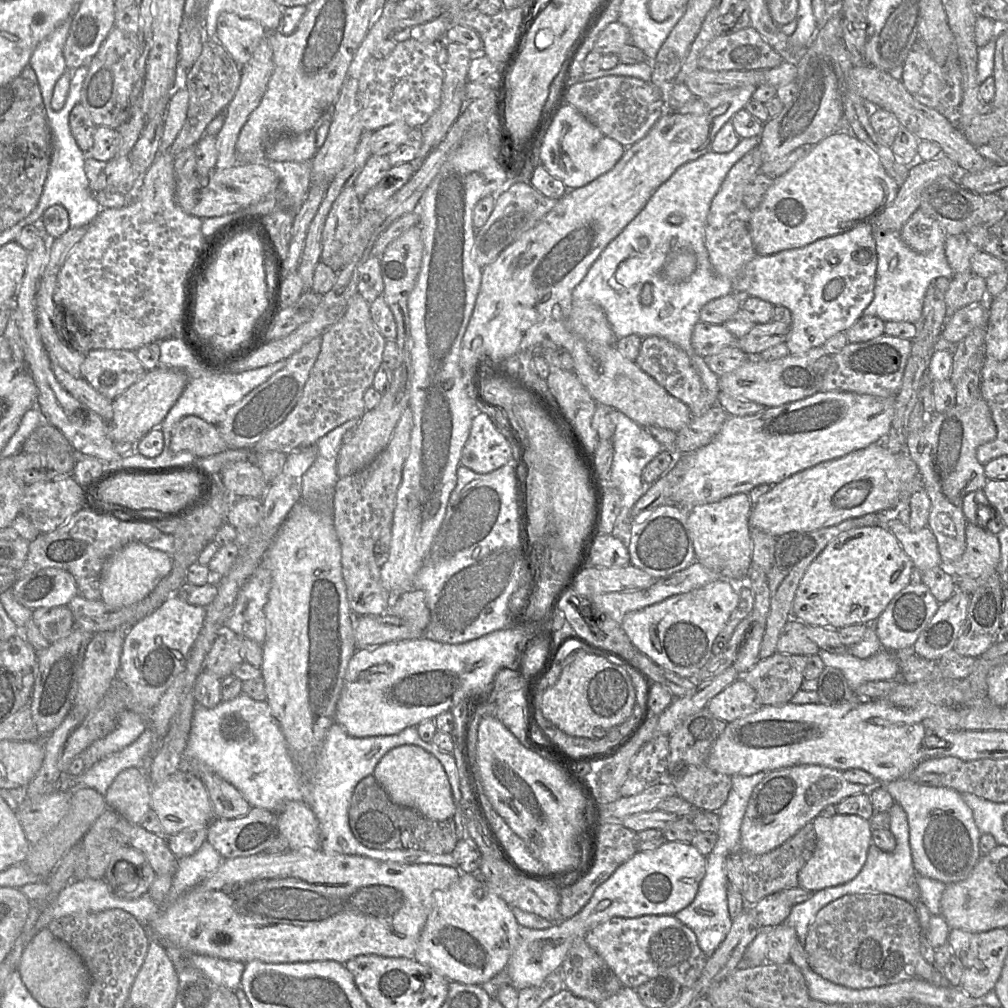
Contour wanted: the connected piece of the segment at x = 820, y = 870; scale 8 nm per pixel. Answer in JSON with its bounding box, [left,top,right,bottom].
[798,815,872,892]

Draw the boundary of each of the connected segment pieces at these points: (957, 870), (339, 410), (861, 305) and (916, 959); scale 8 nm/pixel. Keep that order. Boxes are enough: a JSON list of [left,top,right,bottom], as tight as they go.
[[877,777,981,885],[252,292,386,484],[731,223,878,354],[805,893,948,989]]

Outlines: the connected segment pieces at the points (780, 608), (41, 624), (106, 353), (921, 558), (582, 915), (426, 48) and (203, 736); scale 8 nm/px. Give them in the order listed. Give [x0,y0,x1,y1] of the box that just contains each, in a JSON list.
[[759,518,857,659],[31,605,74,644],[82,349,146,401],[885,514,942,579],[505,842,706,991],[358,38,444,131],[185,692,457,868]]

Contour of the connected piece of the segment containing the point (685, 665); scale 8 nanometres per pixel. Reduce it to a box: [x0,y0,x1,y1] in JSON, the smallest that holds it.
[621,579,738,679]

